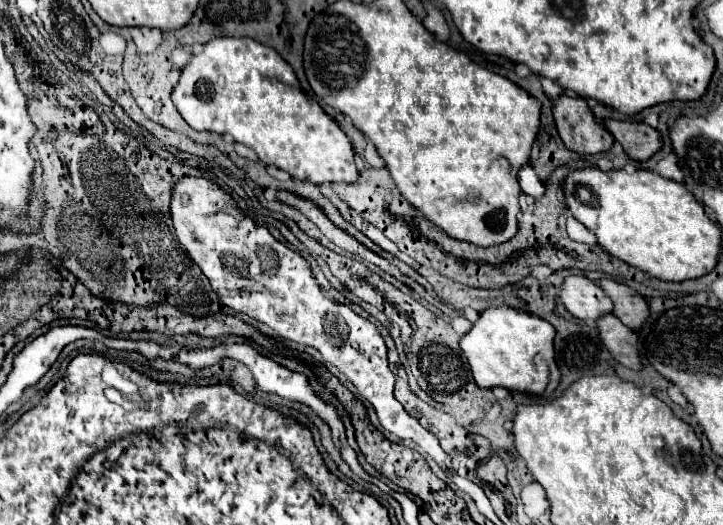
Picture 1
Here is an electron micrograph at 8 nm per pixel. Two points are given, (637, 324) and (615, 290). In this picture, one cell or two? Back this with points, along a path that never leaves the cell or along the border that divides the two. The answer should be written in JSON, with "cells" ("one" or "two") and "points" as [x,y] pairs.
{"cells":"one","points":[[628,307]]}

